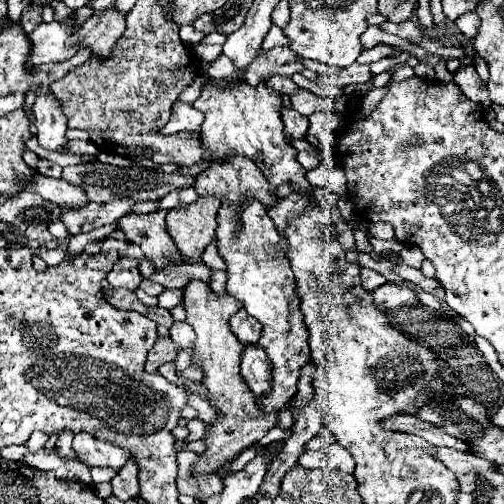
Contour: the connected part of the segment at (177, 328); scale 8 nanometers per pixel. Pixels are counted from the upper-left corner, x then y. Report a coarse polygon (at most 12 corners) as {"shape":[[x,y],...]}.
{"shape":[[174,322],[170,338],[178,350],[194,346],[196,334],[186,322]]}

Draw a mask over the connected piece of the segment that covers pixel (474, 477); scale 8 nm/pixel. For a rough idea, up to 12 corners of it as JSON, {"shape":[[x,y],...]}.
{"shape":[[470,470],[468,474],[458,476],[460,490],[472,493],[476,490],[478,472]]}

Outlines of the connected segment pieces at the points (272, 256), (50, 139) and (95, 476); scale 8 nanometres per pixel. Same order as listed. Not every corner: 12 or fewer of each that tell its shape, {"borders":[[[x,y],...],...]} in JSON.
{"borders":[[[266,206],[218,210],[228,294],[262,324],[282,410],[310,360],[294,272]],[[38,94],[32,110],[38,144],[64,150],[66,118],[54,94]],[[106,467],[89,470],[93,483],[111,482],[119,471]]]}

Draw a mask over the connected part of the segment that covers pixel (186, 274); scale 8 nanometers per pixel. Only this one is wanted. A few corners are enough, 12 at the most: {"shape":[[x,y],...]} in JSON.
{"shape":[[202,262],[172,266],[152,280],[164,288],[186,288],[192,280],[210,284]]}

